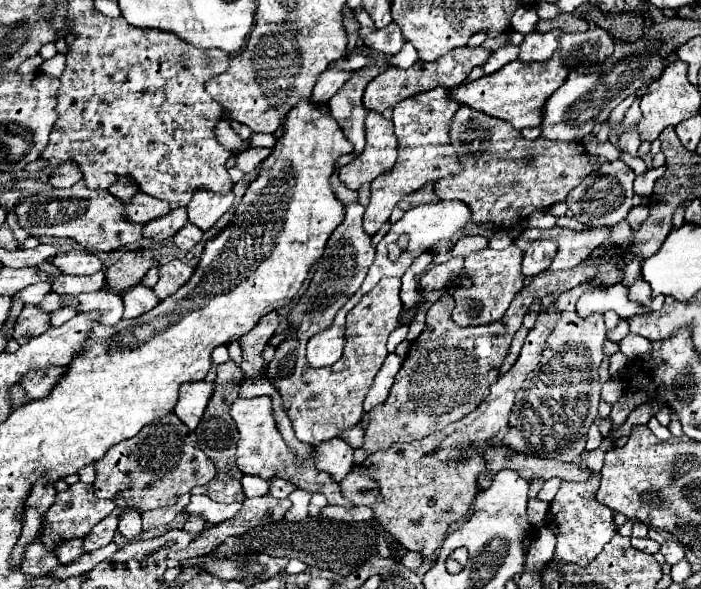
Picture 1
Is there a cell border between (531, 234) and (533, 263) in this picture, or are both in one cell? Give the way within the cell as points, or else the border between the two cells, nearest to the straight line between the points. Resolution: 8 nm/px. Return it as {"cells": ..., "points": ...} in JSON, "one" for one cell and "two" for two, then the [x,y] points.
{"cells":"two","points":[[523,252],[525,251],[525,248],[527,248],[527,244],[529,242],[535,241],[536,239],[552,240],[557,243],[556,256]]}

